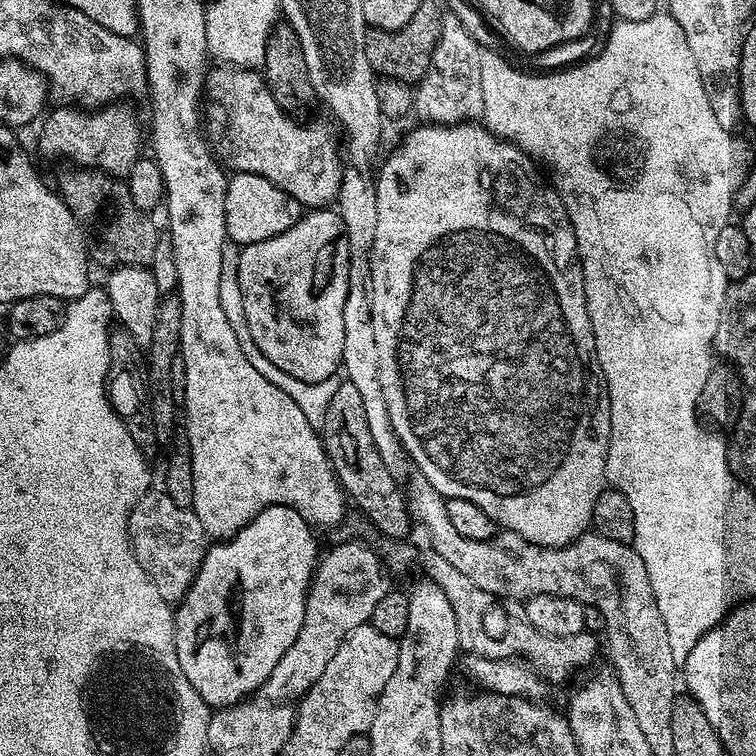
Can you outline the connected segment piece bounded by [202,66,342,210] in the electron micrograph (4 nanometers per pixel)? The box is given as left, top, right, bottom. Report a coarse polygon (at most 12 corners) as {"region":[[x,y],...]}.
{"region":[[259,71],[204,77],[202,128],[233,173],[305,209],[340,193],[342,152]]}

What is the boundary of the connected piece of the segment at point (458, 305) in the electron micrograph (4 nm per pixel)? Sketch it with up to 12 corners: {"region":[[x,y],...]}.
{"region":[[476,122],[374,183],[390,422],[561,548],[610,398],[574,226]]}

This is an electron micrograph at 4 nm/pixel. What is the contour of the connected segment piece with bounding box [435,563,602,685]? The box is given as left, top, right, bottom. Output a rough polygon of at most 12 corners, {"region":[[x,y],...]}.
{"region":[[441,563],[469,657],[519,658],[552,685],[602,644],[582,631],[542,634],[521,601],[474,586]]}

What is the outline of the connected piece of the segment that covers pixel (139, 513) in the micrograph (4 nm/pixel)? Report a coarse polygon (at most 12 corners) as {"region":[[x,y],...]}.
{"region":[[163,490],[132,507],[128,543],[176,606],[210,537]]}

